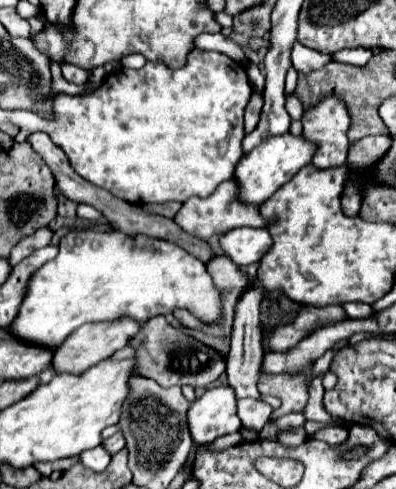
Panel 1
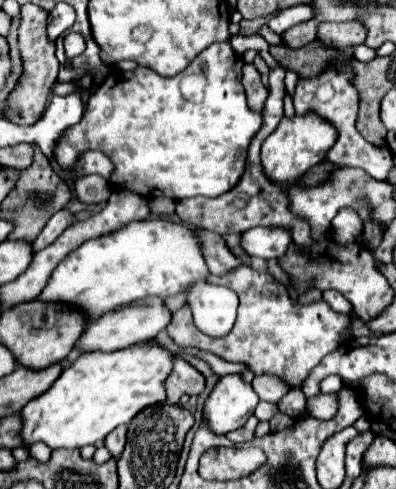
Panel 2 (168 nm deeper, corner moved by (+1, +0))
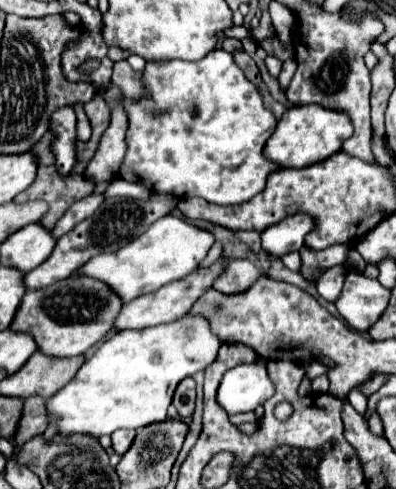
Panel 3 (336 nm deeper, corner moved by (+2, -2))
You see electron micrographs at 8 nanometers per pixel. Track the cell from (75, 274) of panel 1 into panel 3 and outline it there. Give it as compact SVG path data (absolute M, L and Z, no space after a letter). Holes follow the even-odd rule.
M168 214L156 220L150 226L150 230L134 238L128 246L122 246L116 252L100 252L94 258L90 258L84 266L74 270L72 274L100 280L114 294L118 294L122 302L130 302L142 294L156 292L160 286L166 286L174 280L188 276L206 258L212 244L214 244L214 236L210 232L204 232L184 222L182 218Z

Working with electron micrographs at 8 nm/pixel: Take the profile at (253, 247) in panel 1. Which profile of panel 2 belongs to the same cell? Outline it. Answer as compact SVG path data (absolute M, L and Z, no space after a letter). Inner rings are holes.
M251 228L241 240L247 254L265 260L281 258L291 242L291 232L287 232L287 228Z

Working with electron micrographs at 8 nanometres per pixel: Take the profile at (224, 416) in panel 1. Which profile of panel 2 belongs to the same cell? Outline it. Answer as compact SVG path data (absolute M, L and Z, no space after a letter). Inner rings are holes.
M227 374L219 378L205 402L203 416L215 434L227 434L241 428L259 404L253 386L241 374Z

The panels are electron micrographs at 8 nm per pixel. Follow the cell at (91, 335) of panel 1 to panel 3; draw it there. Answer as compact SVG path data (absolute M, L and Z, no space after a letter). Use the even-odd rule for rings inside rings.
M216 260L208 270L194 270L186 278L162 286L162 290L158 290L158 292L144 294L142 298L136 298L134 302L124 304L122 310L120 310L120 314L114 320L114 330L118 330L118 332L122 332L122 330L144 330L148 326L170 324L174 320L180 320L190 310L190 306L198 300L198 296L204 294L212 286L214 278L222 272L222 268L224 268L224 262Z

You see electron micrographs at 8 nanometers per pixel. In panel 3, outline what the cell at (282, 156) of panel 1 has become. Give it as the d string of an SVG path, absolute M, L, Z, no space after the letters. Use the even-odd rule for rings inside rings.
M292 106L278 120L278 126L264 146L264 156L282 168L306 168L336 154L352 132L346 114L324 110L322 106Z

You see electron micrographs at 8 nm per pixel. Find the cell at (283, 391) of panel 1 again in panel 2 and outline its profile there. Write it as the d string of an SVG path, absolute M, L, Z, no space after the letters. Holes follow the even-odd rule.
M239 266L227 276L217 276L211 280L213 284L229 286L239 296L239 312L235 320L235 334L227 334L221 338L207 336L193 326L193 316L187 304L173 312L173 320L167 326L169 336L179 346L197 346L209 350L227 362L241 362L255 374L275 374L281 376L289 386L301 386L313 366L317 366L323 356L333 352L337 346L351 340L347 336L347 328L351 320L347 314L335 312L325 300L299 304L291 300L287 286L277 282L267 272L251 270L249 266Z

